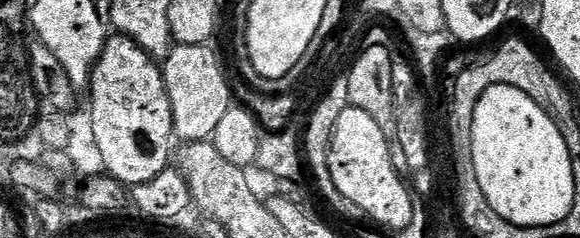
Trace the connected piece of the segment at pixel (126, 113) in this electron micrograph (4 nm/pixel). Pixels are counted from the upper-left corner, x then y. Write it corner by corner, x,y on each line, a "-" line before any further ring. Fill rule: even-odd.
111,36
90,73
88,111
105,173
131,188
160,176
172,162
170,141
175,141
173,108
159,63
131,38

